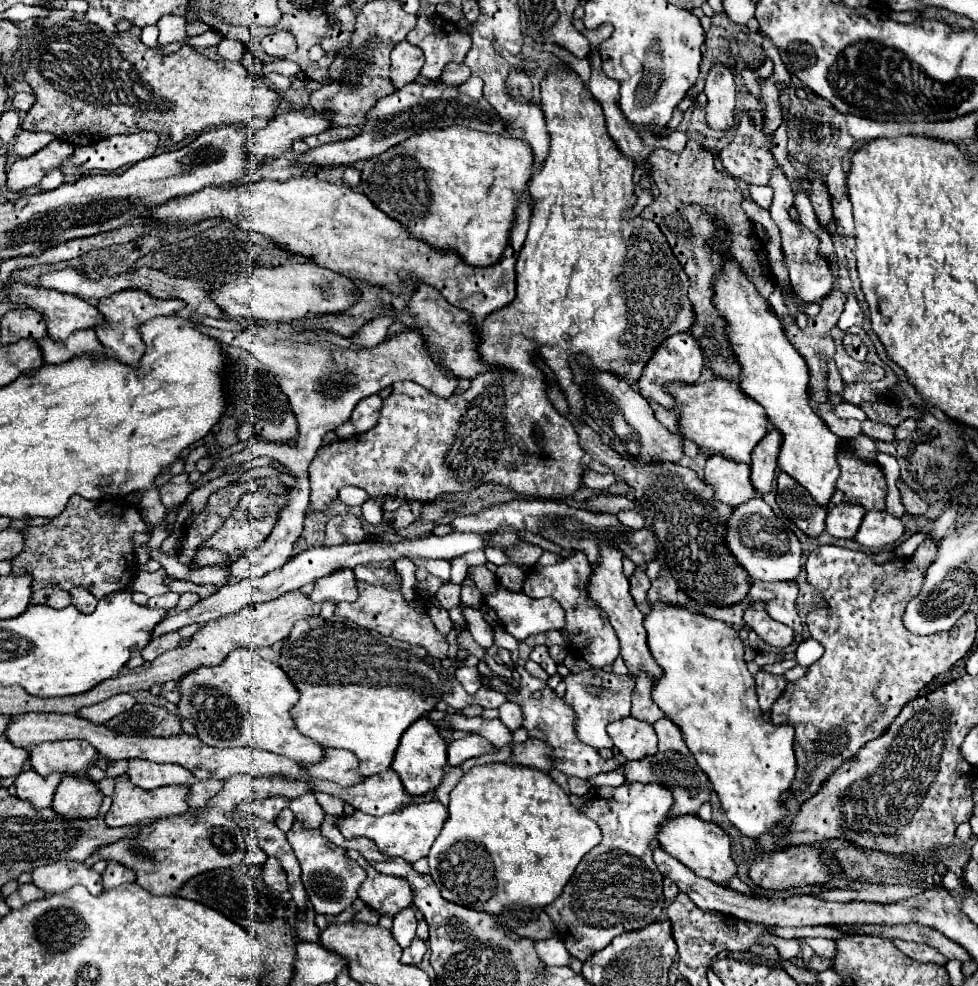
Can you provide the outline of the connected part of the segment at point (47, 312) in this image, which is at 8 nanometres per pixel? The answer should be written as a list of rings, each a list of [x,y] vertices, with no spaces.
[[[12,284],[10,286],[10,302],[14,302],[14,304],[26,304],[26,306],[34,308],[36,312],[40,312],[42,318],[46,320],[48,336],[52,336],[52,340],[56,340],[56,342],[66,340],[70,334],[74,334],[78,330],[98,328],[98,326],[106,324],[104,316],[98,312],[98,308],[94,308],[86,300],[80,300],[80,298],[76,298],[72,294],[56,292],[56,290],[46,290],[46,288],[42,290],[42,288],[30,286],[30,284]]]

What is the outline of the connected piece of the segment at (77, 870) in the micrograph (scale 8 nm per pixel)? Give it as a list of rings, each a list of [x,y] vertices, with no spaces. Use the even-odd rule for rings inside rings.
[[[58,860],[56,864],[40,866],[32,872],[32,884],[36,884],[46,894],[62,894],[70,890],[76,884],[82,884],[88,888],[90,894],[100,894],[102,888],[102,876],[96,874],[92,868],[86,868],[84,862],[68,862]]]

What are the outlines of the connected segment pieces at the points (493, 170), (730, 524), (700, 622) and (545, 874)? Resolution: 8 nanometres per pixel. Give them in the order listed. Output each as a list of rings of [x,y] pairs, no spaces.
[[[464,126],[434,128],[366,160],[362,164],[362,188],[382,212],[406,226],[414,238],[436,250],[456,252],[468,266],[486,268],[496,264],[508,246],[520,198],[532,178],[532,164],[532,146],[524,140],[506,138],[502,134],[484,134]]]
[[[752,498],[740,508],[734,508],[730,520],[726,522],[724,544],[736,562],[748,572],[750,578],[776,582],[776,580],[796,580],[802,566],[802,550],[796,534],[784,526],[784,522],[772,512],[772,508],[762,498]]]
[[[662,602],[650,608],[644,626],[648,630],[648,648],[664,670],[664,678],[654,684],[652,700],[684,732],[686,744],[698,766],[708,774],[726,818],[752,840],[758,840],[762,834],[772,834],[772,830],[778,830],[788,816],[782,796],[790,792],[796,774],[796,756],[792,748],[794,728],[790,724],[772,724],[760,710],[756,682],[746,668],[744,646],[738,632],[720,620],[692,614],[684,606],[666,606]]]
[[[492,762],[474,766],[450,792],[448,820],[428,854],[428,862],[438,890],[448,902],[470,904],[472,910],[488,914],[502,914],[504,908],[512,904],[530,908],[546,908],[552,904],[564,890],[564,884],[570,880],[582,856],[600,840],[598,824],[570,804],[566,792],[548,772],[520,764]]]

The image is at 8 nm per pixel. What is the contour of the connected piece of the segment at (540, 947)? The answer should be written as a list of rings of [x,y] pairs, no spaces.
[[[556,936],[536,942],[536,952],[548,966],[570,966],[572,962],[572,954]]]

